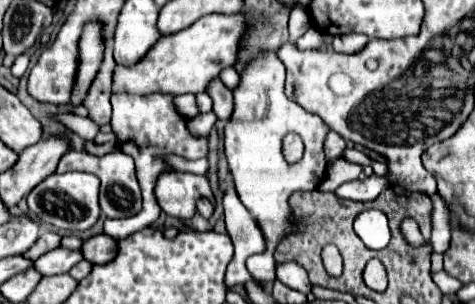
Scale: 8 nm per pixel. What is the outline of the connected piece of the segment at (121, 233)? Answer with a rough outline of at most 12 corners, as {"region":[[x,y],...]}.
{"region":[[113,93],[111,129],[135,159],[143,211],[105,221],[125,239],[151,227],[167,155],[207,157],[167,93]]}

